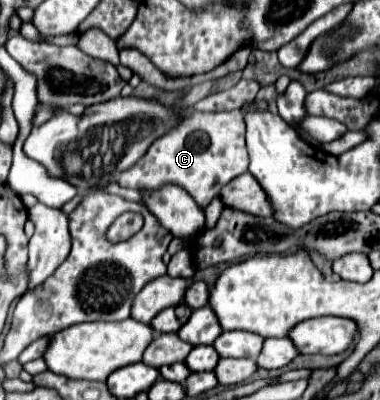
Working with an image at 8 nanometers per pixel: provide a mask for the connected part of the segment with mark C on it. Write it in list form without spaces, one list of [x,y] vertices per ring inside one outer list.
[[[242,109],[220,113],[192,111],[184,115],[172,131],[156,139],[136,167],[120,173],[118,185],[146,191],[158,191],[164,185],[180,185],[200,207],[206,207],[228,181],[244,171],[248,171],[248,151]]]

